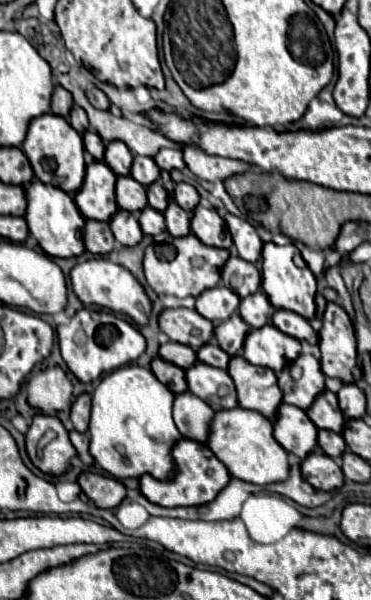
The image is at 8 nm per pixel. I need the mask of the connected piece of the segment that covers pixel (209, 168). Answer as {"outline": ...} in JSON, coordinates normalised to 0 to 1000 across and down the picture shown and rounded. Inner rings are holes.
{"outline":[[[493,245],[493,265],[515,288],[526,288],[536,298],[580,302],[580,298],[612,298],[633,288],[655,288],[671,275],[639,272],[633,265],[606,265],[585,258],[558,258],[536,252],[531,245]]]}

